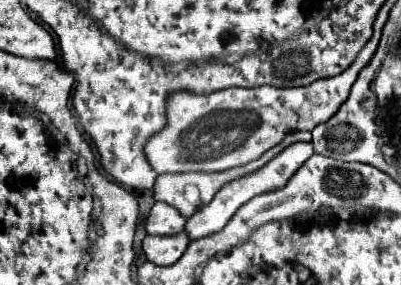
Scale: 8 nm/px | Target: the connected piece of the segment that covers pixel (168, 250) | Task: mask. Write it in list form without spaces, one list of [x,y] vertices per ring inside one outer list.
[[[180,232],[174,236],[150,236],[148,234],[142,242],[142,248],[150,262],[158,266],[170,266],[184,254],[188,244],[190,244],[190,238],[186,232]]]

